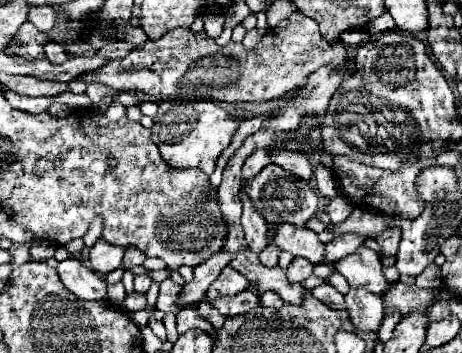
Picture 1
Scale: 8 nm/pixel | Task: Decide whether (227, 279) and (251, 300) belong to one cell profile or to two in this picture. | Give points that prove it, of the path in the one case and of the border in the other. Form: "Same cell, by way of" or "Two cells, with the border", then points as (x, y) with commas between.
Two cells, with the border (208, 300), (213, 300), (214, 298), (219, 298), (220, 296), (225, 295), (239, 294), (240, 292), (243, 292), (244, 290), (248, 289)

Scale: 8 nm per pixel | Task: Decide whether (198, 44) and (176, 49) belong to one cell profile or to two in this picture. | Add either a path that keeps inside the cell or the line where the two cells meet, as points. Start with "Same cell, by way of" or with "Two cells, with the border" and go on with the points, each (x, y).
Same cell, by way of (188, 51)

